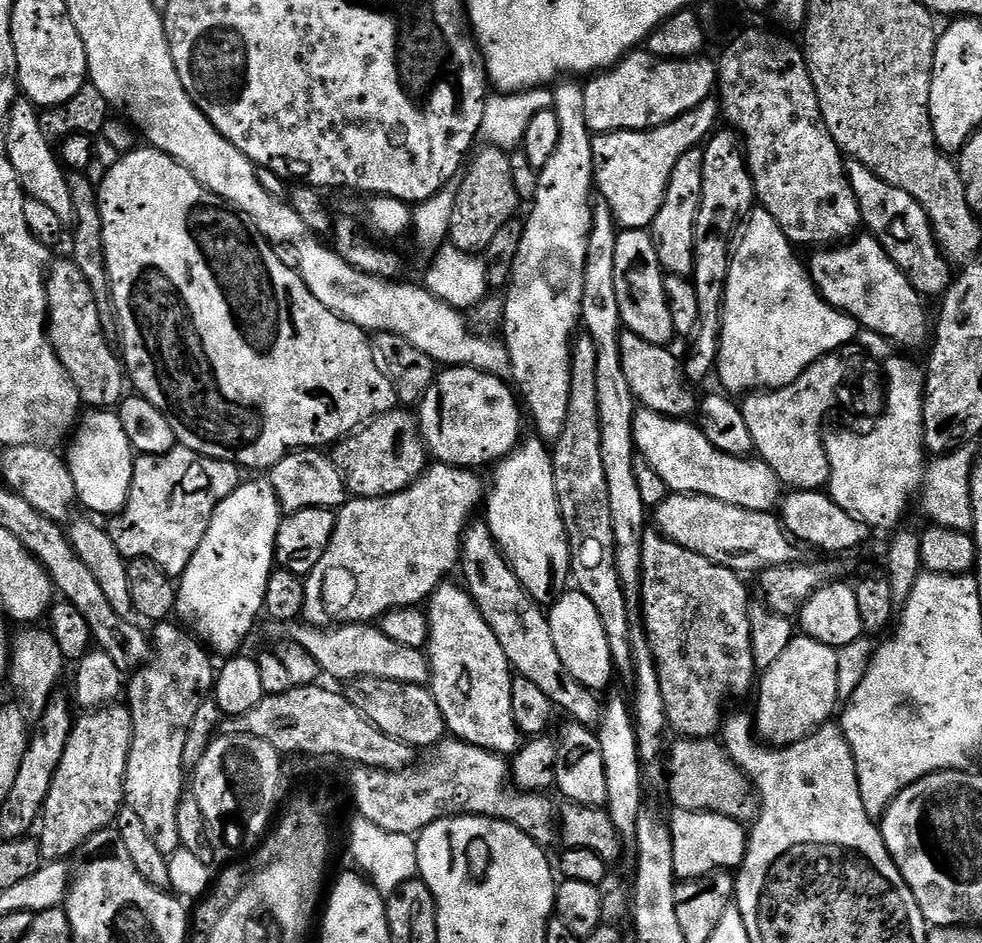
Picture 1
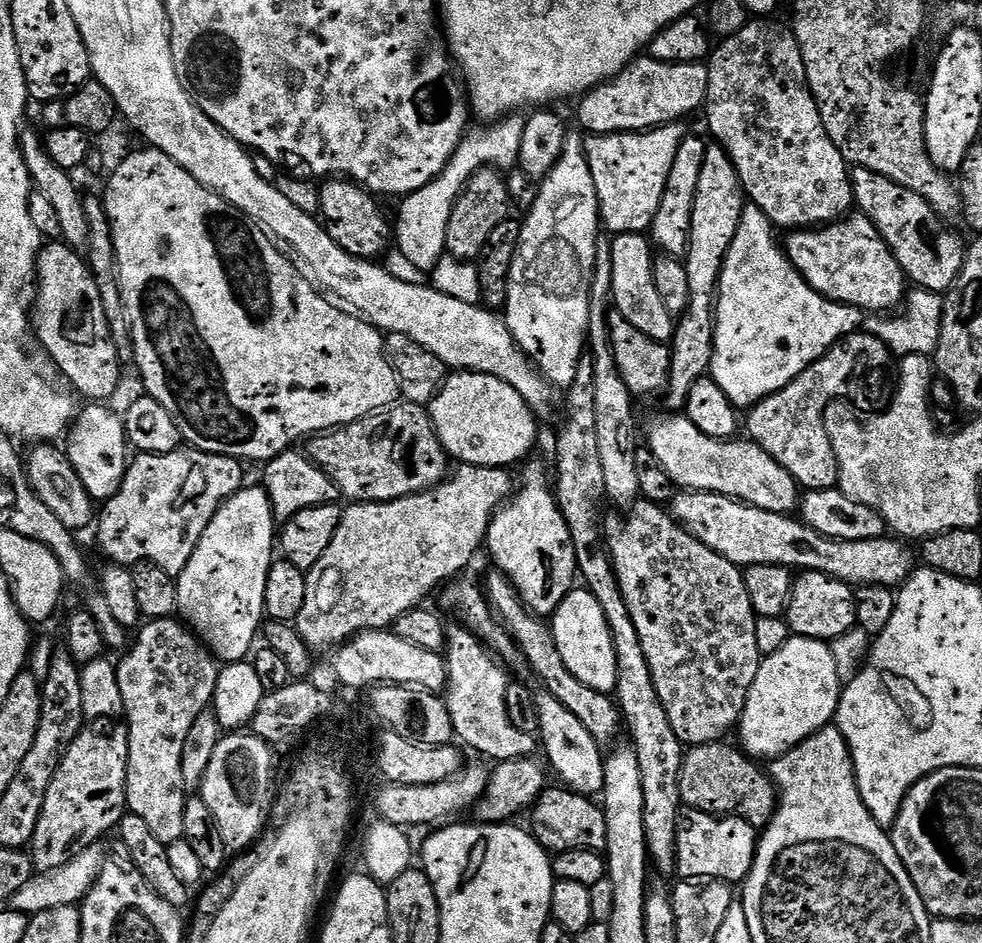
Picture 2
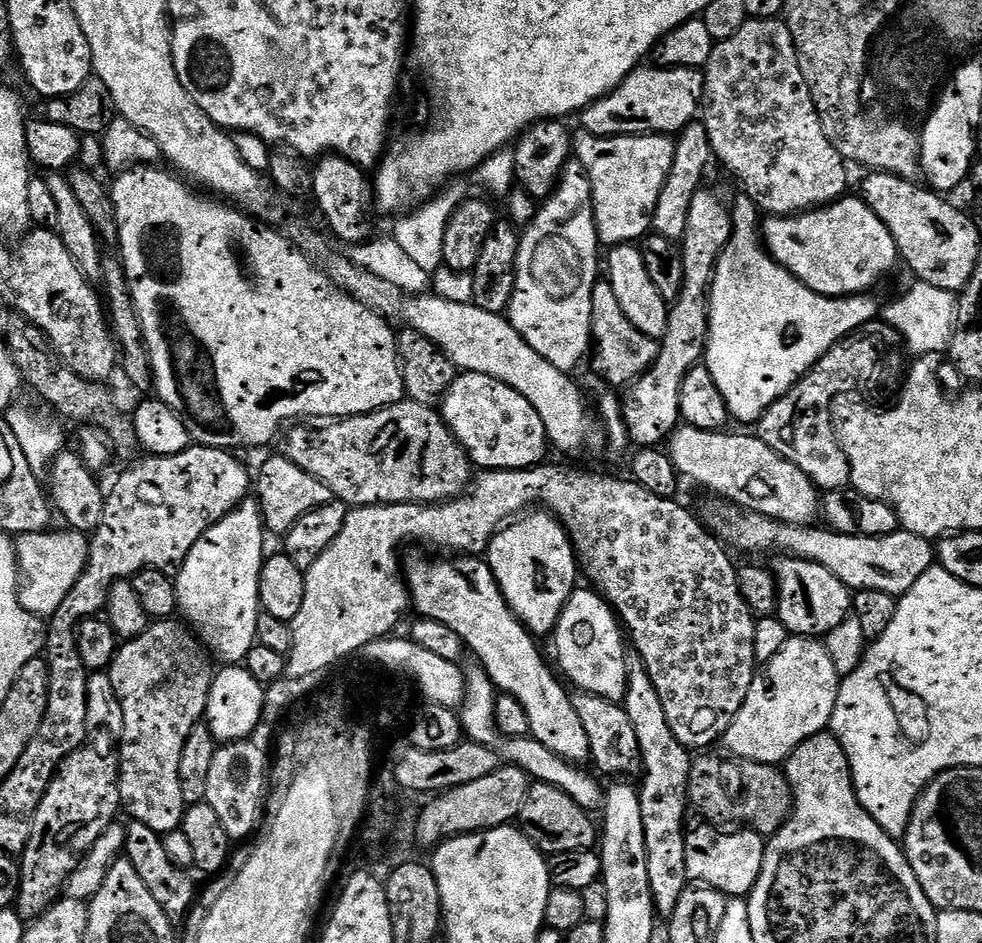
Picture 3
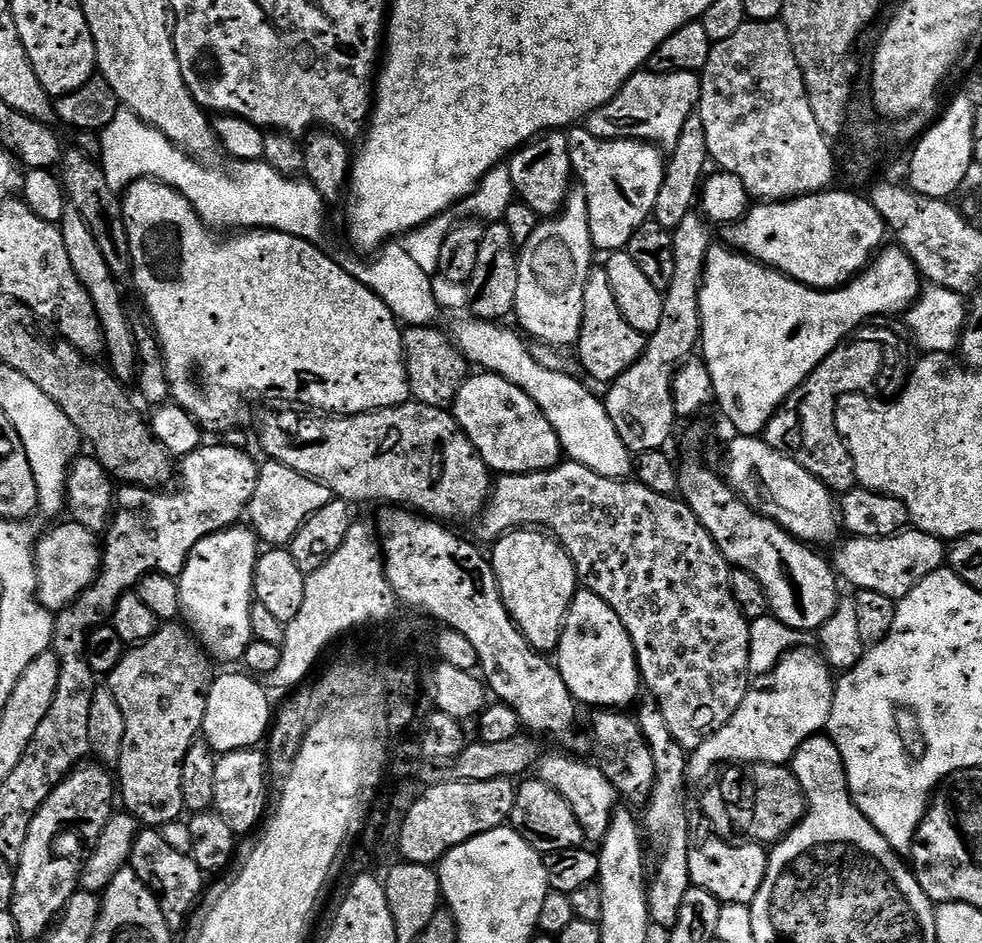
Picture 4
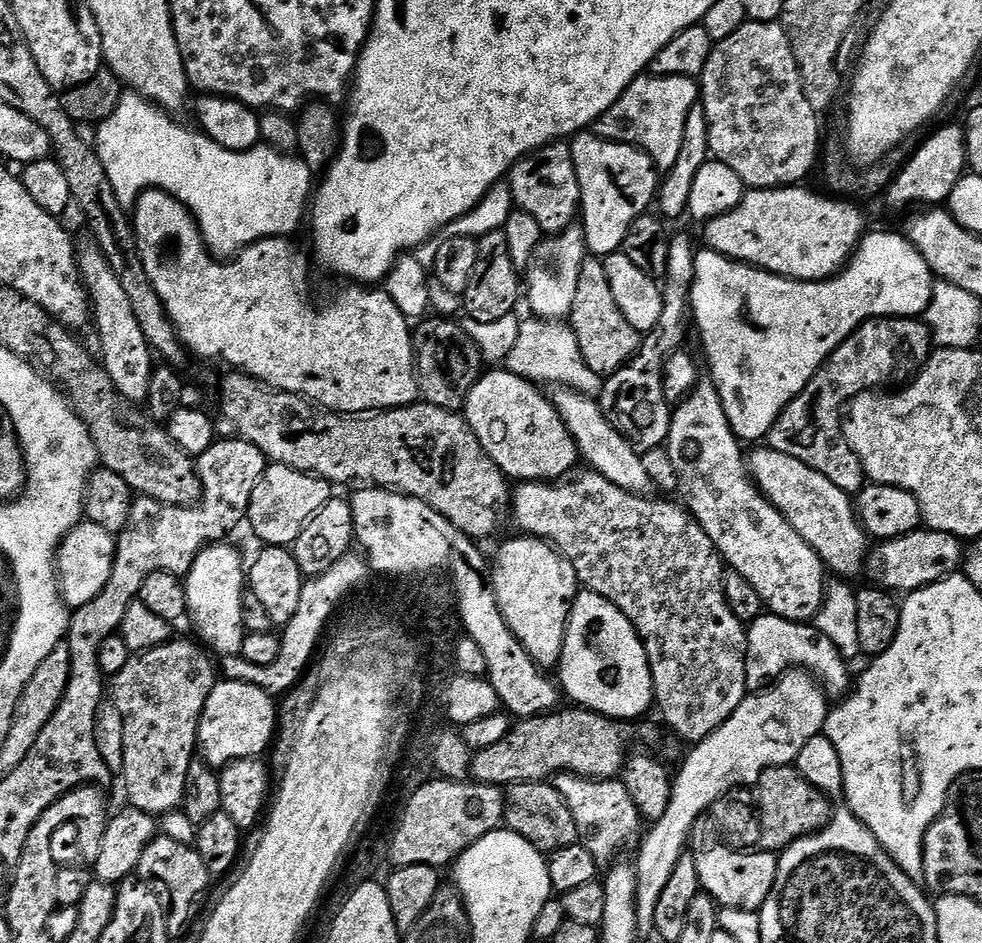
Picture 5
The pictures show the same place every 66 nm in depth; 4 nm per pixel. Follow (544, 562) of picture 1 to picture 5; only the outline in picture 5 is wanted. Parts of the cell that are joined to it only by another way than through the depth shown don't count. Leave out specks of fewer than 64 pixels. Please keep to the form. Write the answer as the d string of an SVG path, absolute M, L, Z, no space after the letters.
M527 534L517 537L501 546L496 560L494 556L492 585L496 588L496 601L506 626L510 626L514 638L522 642L526 654L530 654L538 667L552 670L560 663L568 619L576 600L576 571L551 544Z

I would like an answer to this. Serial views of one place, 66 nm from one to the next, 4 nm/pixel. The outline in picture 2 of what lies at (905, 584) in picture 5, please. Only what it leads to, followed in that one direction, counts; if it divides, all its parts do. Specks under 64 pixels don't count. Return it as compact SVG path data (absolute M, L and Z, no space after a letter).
M681 491L672 501L670 511L698 542L714 550L714 554L722 554L722 558L741 570L769 564L800 572L821 572L853 586L880 584L890 589L903 585L914 571L912 552L903 539L850 542L826 538L795 515L758 510L717 492Z

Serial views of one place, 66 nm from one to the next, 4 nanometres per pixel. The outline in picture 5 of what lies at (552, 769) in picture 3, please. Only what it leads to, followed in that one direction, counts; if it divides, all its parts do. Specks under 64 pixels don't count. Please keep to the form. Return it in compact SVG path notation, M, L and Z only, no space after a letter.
M573 772L555 777L554 787L560 791L570 814L574 814L576 839L596 859L597 865L608 866L623 848L639 845L642 839L642 817L634 806L626 786L619 779L585 780Z

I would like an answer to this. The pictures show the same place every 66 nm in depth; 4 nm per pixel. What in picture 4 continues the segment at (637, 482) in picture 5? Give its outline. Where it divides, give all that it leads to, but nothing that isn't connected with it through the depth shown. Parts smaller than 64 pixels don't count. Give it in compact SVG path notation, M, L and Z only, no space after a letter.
M467 318L456 328L455 343L469 365L487 370L491 375L501 376L518 386L536 403L538 410L554 426L554 434L558 434L561 453L571 463L581 464L594 474L602 474L602 478L622 480L631 477L634 472L634 453L628 449L626 442L614 430L614 422L610 422L610 414L606 410L603 399L595 396L583 379L575 380L567 376L561 369L547 369L535 360L530 348L524 345L525 337L519 331L511 332L508 328L500 328L499 323L487 320Z

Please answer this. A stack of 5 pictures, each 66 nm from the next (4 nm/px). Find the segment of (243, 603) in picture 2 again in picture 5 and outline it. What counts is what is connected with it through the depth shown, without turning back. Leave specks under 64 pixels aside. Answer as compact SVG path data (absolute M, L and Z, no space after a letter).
M228 542L207 545L196 555L196 561L184 580L184 589L188 603L186 616L189 621L192 619L197 632L195 635L202 641L203 647L220 658L239 656L246 635L242 622L242 598L246 591L245 561L240 561L239 554Z

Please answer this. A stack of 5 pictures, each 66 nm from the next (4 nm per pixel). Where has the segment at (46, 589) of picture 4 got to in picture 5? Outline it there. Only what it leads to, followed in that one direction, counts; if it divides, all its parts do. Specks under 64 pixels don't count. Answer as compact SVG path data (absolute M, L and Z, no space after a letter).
M85 519L75 524L60 541L56 550L54 571L58 581L60 599L69 609L75 610L86 606L98 596L110 580L114 558L116 557L117 537L113 533L102 530L102 526L94 526L94 522Z

